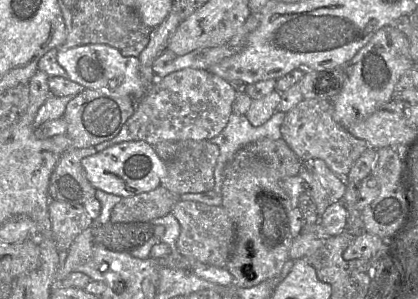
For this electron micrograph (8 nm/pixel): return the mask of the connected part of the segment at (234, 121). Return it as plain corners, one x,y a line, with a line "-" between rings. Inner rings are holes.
276,111
261,126
253,126
245,115
232,113
225,128
209,141
219,147
220,153
214,168
213,191
221,194
224,172
236,152
261,139
279,140
282,138
281,125
286,113

